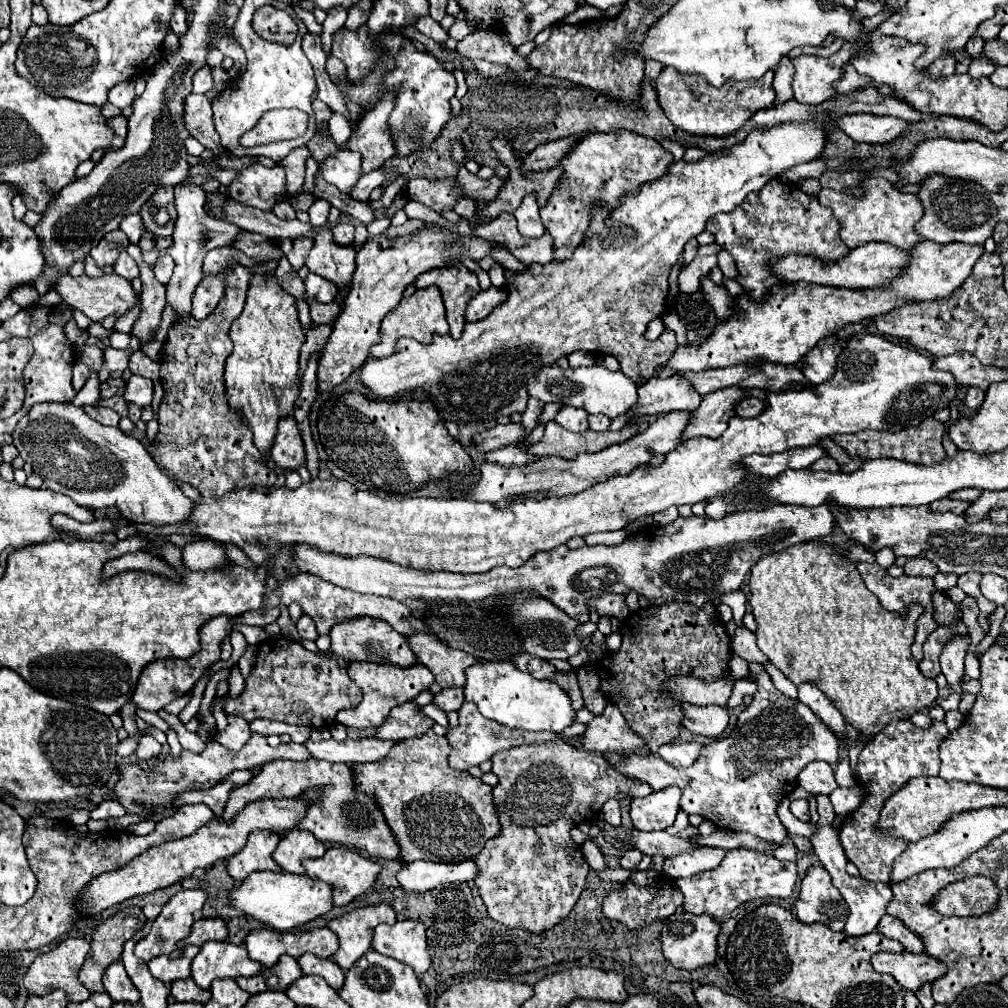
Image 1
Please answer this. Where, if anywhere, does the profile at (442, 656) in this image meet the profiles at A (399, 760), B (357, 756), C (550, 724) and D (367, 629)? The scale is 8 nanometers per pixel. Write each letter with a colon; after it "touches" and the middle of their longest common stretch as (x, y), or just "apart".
A: apart
B: apart
C: touches (465, 671)
D: touches (411, 648)

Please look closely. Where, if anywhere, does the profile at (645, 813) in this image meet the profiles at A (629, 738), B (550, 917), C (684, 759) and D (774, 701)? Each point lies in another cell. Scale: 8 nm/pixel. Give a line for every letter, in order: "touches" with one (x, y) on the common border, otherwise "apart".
A: apart
B: touches (643, 796)
C: apart
D: touches (675, 786)

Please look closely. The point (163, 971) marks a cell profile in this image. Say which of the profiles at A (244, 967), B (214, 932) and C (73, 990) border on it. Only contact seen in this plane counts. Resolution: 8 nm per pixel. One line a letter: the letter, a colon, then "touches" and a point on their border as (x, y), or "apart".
A: touches (192, 960)
B: touches (193, 944)
C: apart

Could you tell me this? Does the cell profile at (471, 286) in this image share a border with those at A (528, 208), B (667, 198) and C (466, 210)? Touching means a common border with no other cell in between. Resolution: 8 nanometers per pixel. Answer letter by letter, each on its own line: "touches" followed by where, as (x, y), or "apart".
A: apart
B: touches (460, 334)
C: apart

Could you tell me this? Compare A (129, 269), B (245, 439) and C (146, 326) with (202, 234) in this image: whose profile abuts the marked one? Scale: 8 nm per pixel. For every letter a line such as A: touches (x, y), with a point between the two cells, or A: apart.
A: apart
B: touches (181, 321)
C: touches (165, 296)

